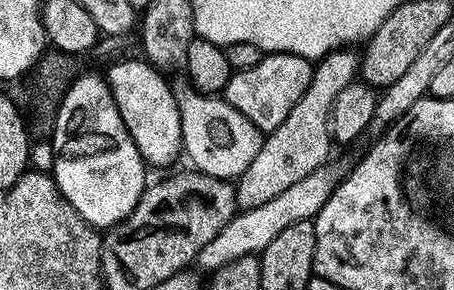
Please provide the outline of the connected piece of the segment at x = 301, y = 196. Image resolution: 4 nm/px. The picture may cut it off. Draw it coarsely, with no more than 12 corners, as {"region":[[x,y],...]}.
{"region":[[319,169],[280,197],[239,210],[200,249],[206,273],[262,252],[313,219],[336,186]]}

